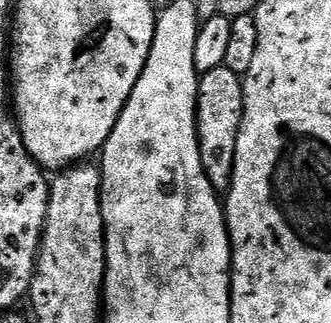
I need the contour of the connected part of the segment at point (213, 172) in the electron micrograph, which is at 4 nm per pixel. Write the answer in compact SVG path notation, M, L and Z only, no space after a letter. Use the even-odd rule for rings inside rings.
M215 68L199 77L196 89L196 137L204 173L217 193L227 193L234 174L238 130L244 117L244 81L234 70Z

